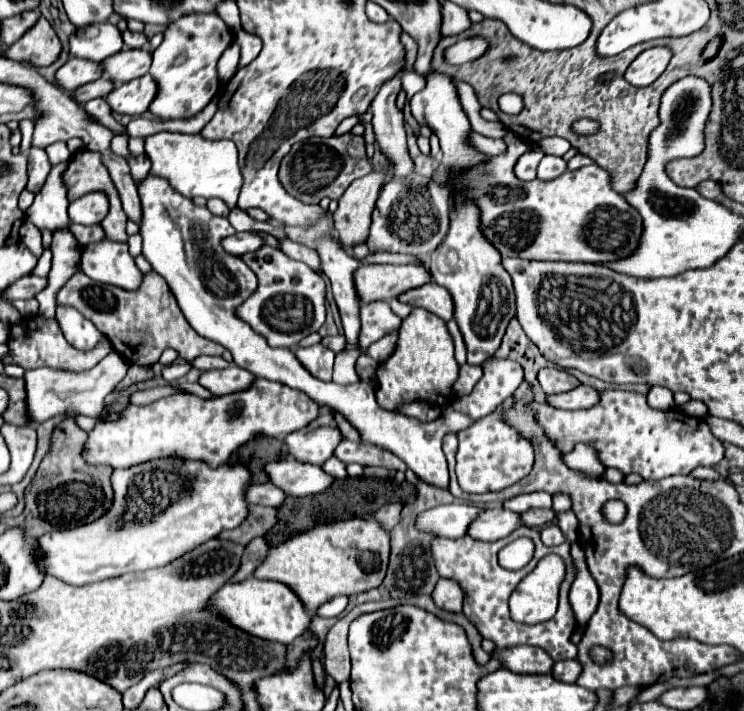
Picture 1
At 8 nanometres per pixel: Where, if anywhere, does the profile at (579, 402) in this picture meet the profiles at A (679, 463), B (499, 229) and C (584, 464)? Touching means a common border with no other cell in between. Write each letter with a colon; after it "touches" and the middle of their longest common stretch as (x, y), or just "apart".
A: touches (575, 409)
B: apart
C: apart

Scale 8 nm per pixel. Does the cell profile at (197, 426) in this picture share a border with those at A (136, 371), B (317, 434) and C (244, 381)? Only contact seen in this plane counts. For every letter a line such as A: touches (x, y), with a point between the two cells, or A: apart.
A: apart
B: touches (304, 426)
C: touches (236, 392)

